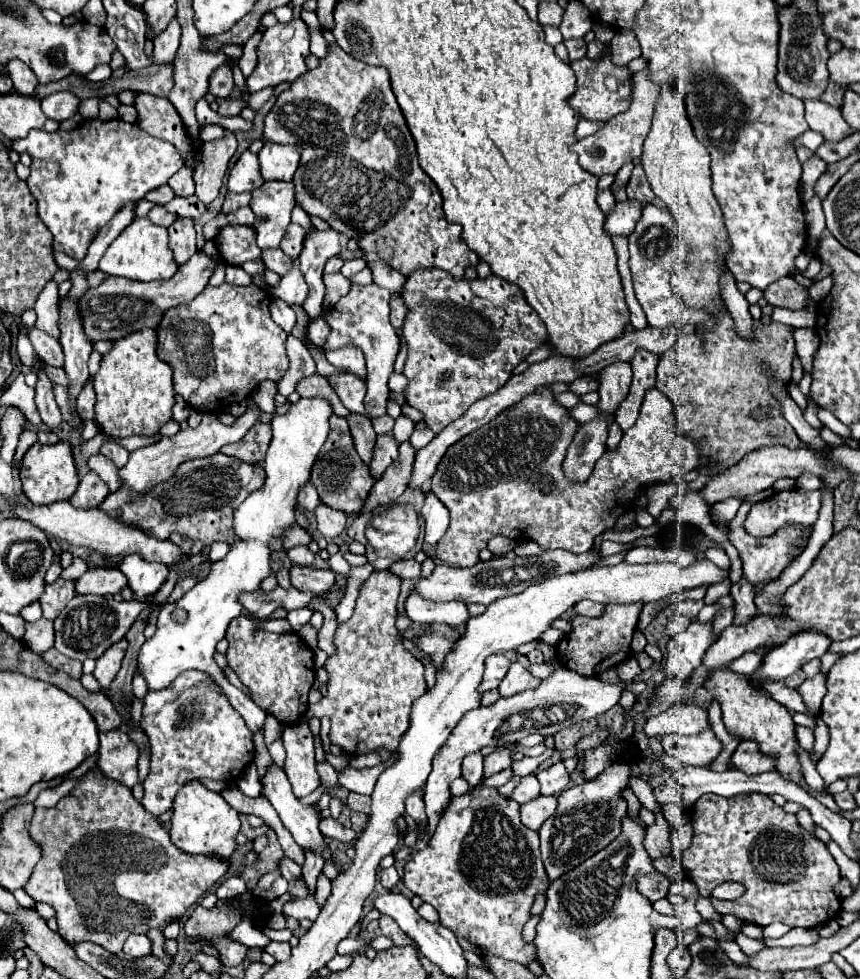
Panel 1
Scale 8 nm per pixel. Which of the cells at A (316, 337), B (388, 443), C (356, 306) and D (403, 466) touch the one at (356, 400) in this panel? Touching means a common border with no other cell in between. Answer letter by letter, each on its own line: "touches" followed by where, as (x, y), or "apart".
A: apart
B: apart
C: touches (364, 398)
D: apart

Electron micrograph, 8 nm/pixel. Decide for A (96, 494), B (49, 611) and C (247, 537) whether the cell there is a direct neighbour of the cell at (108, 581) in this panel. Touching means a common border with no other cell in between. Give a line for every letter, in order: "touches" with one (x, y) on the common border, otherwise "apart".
A: apart
B: touches (73, 588)
C: apart

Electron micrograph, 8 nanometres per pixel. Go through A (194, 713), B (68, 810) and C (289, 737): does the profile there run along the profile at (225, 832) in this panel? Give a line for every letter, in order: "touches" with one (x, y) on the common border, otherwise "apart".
A: touches (180, 787)
B: touches (191, 853)
C: apart

